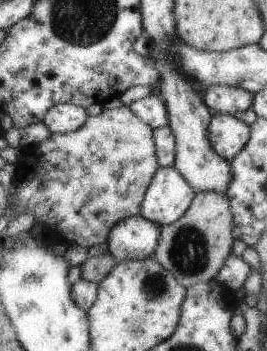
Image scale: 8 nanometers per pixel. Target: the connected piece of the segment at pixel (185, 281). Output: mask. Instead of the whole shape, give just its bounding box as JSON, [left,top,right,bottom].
[152,193,235,288]

